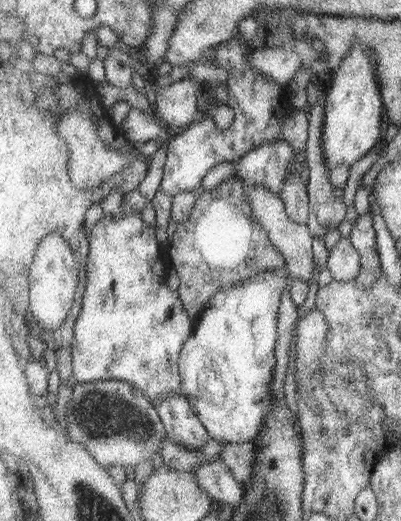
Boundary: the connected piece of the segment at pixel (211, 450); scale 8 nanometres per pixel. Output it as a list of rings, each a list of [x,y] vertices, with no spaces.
[[[170,438],[163,440],[160,454],[164,464],[170,468],[182,472],[195,472],[201,464],[209,460],[221,458],[221,448],[223,443],[216,439],[210,439],[205,447],[198,450],[190,450],[185,446],[174,442]]]

